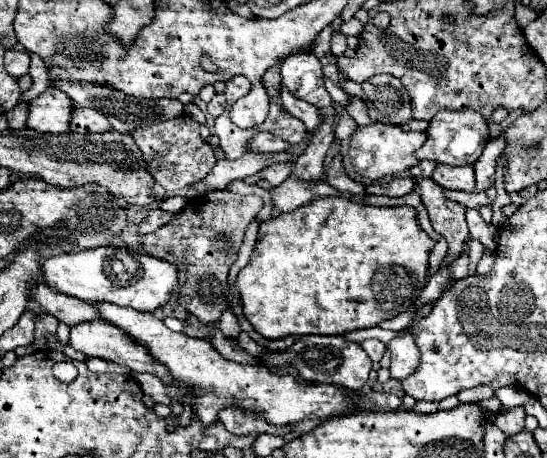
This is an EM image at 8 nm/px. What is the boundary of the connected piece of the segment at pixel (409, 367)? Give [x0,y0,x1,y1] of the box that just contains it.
[388,331,420,381]

